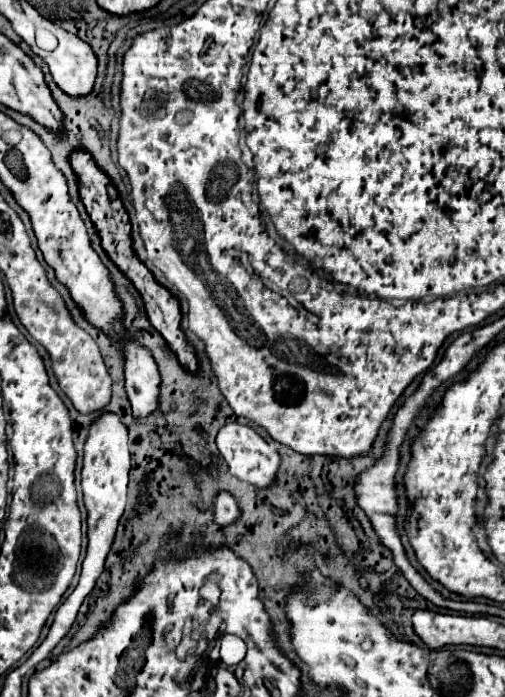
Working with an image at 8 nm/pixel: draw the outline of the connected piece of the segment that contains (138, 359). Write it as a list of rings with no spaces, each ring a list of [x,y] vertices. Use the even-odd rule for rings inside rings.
[[[136,342],[124,346],[126,352],[126,392],[132,404],[132,414],[148,416],[158,406],[160,374],[150,352]]]

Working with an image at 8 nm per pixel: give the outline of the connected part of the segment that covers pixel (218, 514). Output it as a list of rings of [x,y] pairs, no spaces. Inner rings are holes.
[[[220,492],[218,496],[214,496],[214,522],[218,526],[230,526],[234,524],[234,520],[240,518],[240,506],[236,502],[236,498],[230,492]]]

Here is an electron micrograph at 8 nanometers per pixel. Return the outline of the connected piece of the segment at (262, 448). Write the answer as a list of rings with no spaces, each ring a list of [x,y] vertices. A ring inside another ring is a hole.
[[[238,422],[222,426],[218,436],[216,436],[216,446],[218,446],[222,458],[226,460],[232,476],[240,478],[242,482],[252,484],[254,488],[262,488],[262,490],[276,484],[276,474],[278,474],[278,468],[280,468],[280,454],[274,448],[272,442],[266,442],[250,426],[244,426],[244,424],[238,424]]]

